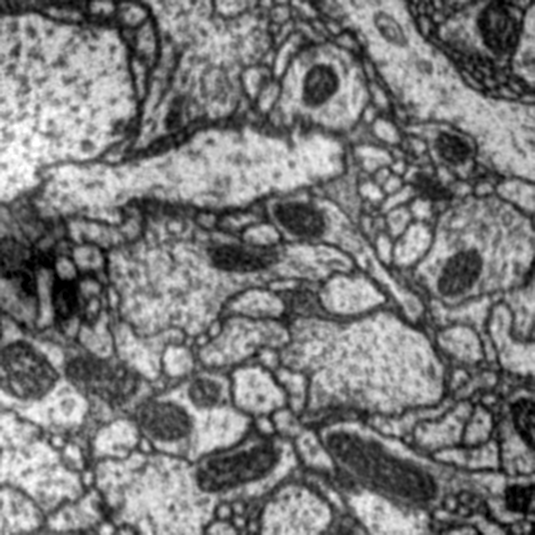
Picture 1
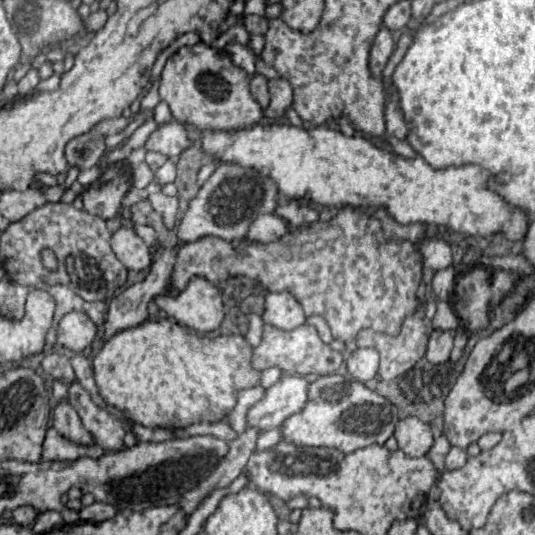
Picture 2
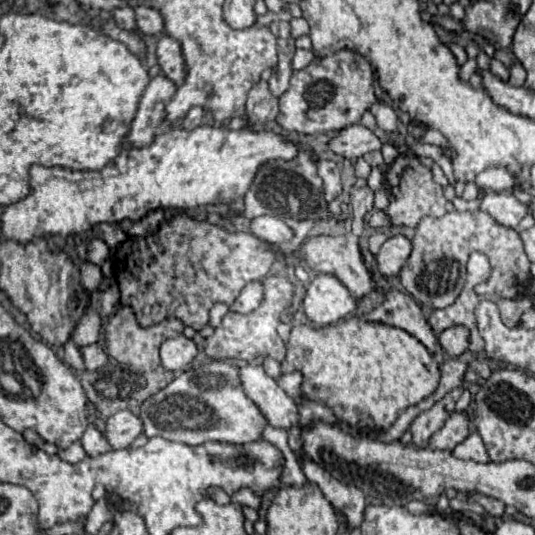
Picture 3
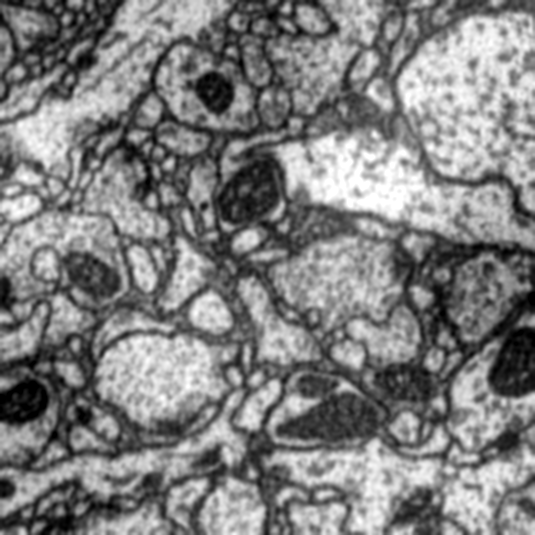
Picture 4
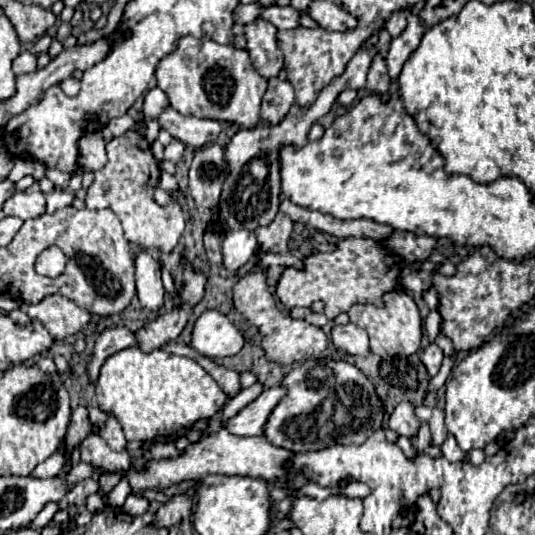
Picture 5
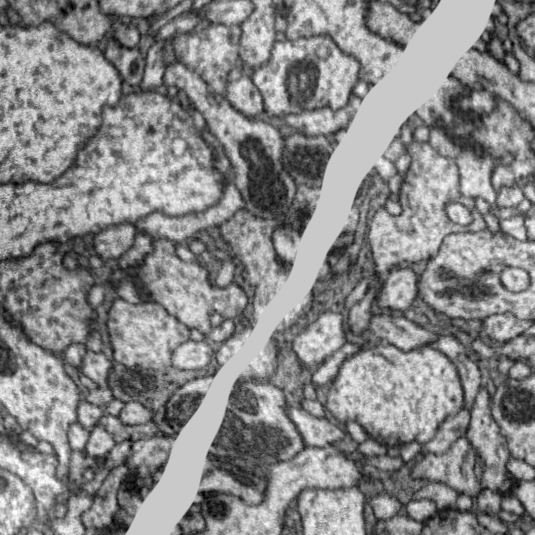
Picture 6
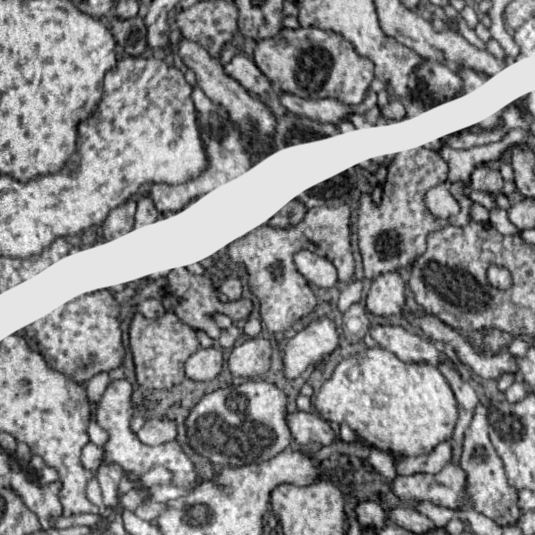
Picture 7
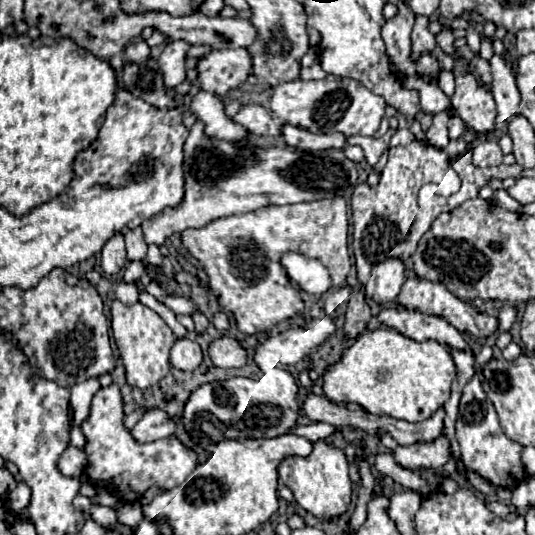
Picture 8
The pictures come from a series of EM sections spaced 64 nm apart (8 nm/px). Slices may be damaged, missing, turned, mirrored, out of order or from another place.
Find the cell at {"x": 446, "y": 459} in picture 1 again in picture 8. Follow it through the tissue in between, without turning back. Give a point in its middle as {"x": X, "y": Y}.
{"x": 531, "y": 459}

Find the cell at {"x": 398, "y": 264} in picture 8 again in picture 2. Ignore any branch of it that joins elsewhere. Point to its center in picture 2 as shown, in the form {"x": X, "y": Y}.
{"x": 130, "y": 250}

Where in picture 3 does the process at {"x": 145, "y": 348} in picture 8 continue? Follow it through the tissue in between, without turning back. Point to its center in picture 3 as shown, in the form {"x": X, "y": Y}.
{"x": 132, "y": 346}

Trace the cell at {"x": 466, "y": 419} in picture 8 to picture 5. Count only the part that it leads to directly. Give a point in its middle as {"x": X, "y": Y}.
{"x": 79, "y": 425}

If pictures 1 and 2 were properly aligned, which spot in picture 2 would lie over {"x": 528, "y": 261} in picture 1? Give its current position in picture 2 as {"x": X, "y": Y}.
{"x": 13, "y": 261}

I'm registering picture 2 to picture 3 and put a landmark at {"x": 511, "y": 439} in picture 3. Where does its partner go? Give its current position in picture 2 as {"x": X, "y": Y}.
{"x": 13, "y": 439}

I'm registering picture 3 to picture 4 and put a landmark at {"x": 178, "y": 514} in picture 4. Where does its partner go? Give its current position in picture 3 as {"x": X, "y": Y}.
{"x": 358, "y": 519}

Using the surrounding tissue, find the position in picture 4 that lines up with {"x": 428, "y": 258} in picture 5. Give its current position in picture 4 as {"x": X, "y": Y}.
{"x": 426, "y": 261}

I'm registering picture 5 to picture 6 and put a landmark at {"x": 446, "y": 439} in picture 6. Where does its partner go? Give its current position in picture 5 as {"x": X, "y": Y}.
{"x": 112, "y": 439}

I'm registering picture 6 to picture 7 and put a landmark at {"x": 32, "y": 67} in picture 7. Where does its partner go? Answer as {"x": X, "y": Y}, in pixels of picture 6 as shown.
{"x": 28, "y": 93}

